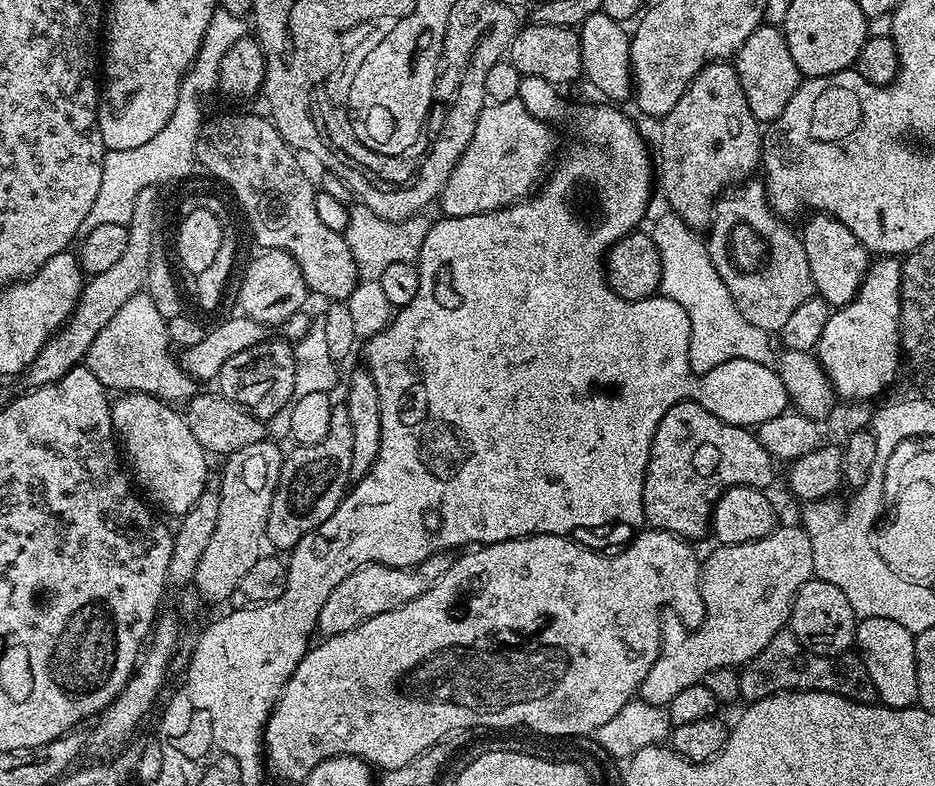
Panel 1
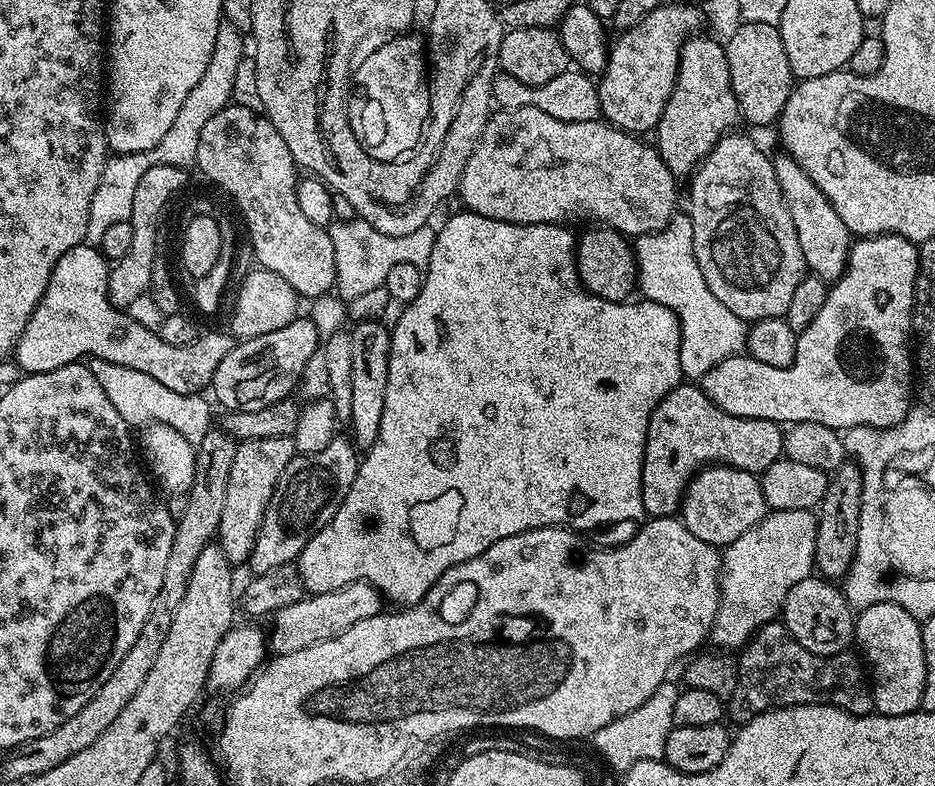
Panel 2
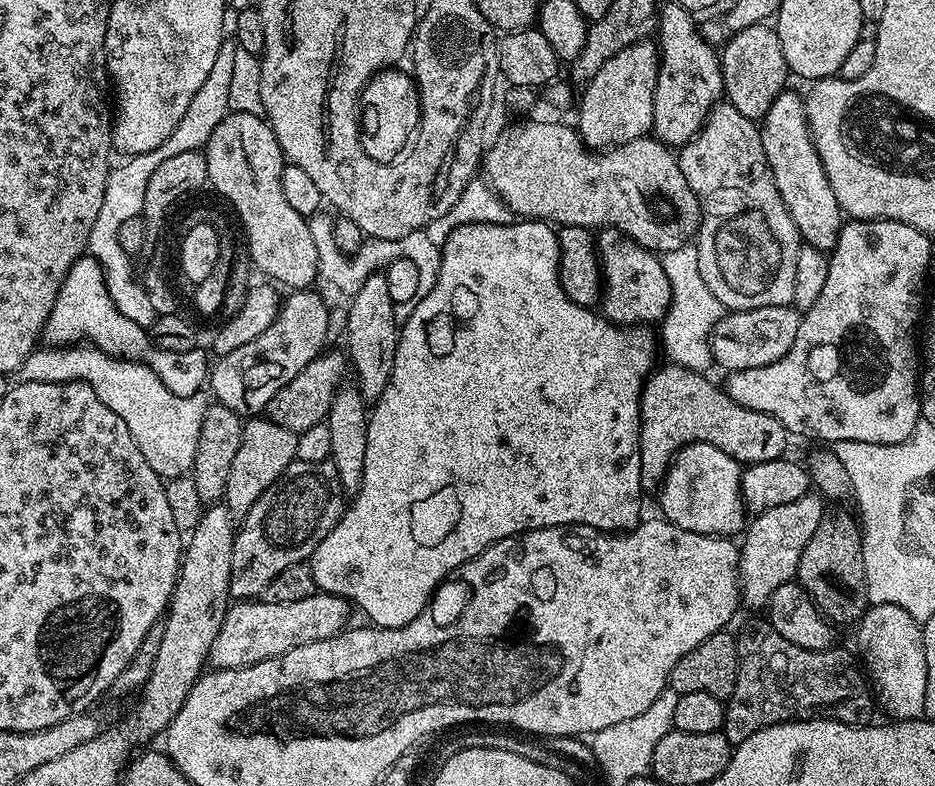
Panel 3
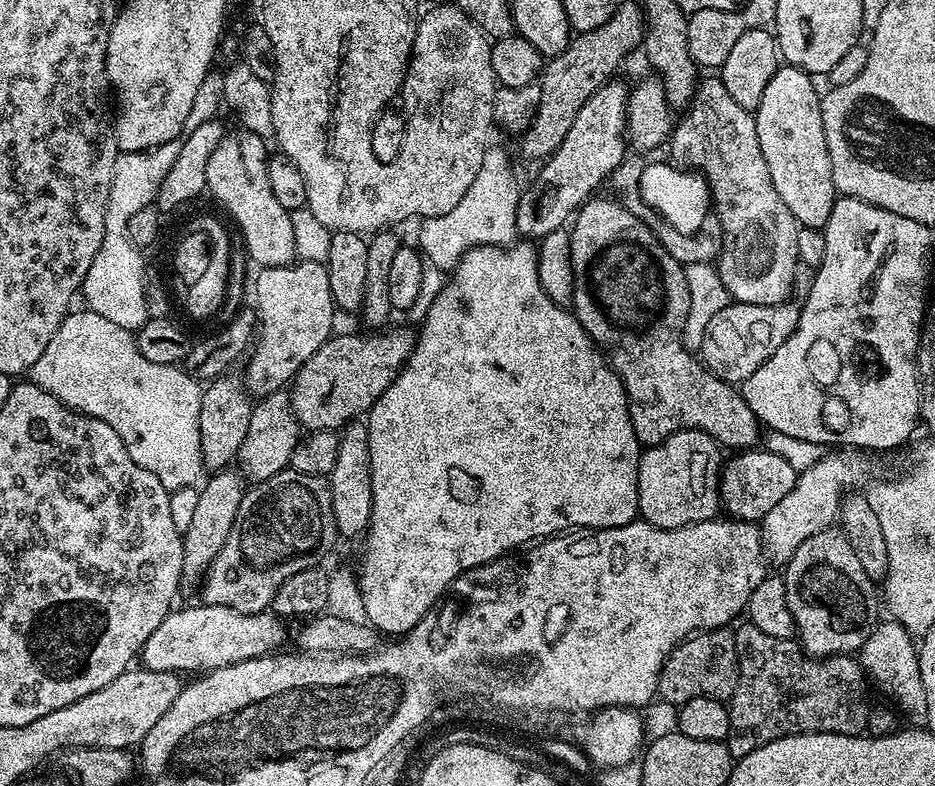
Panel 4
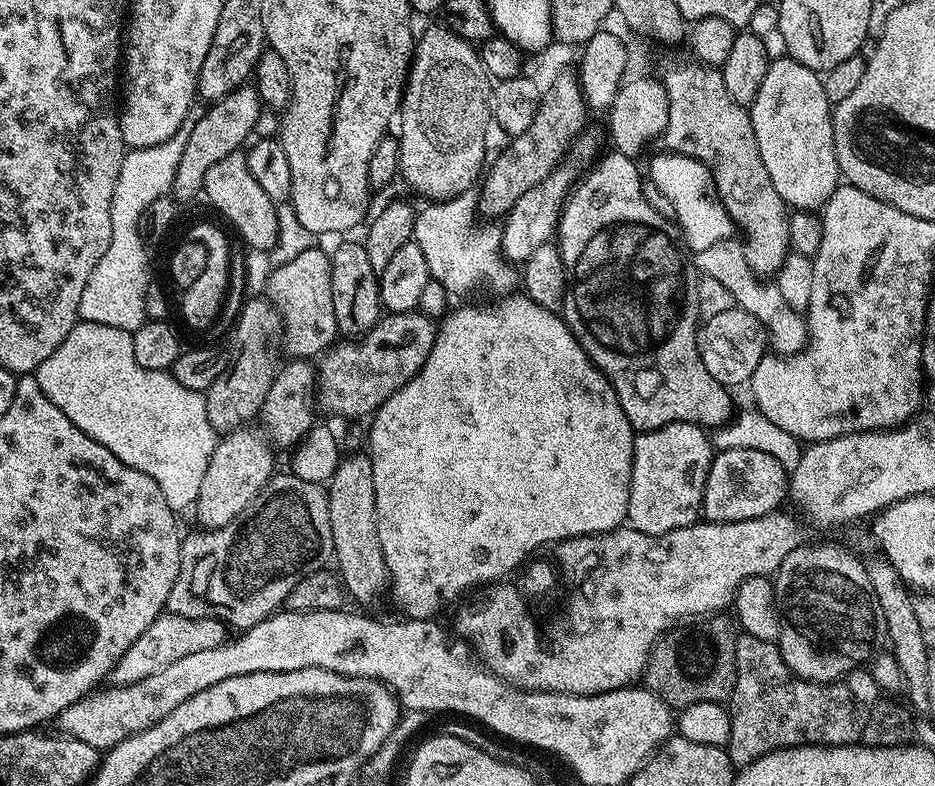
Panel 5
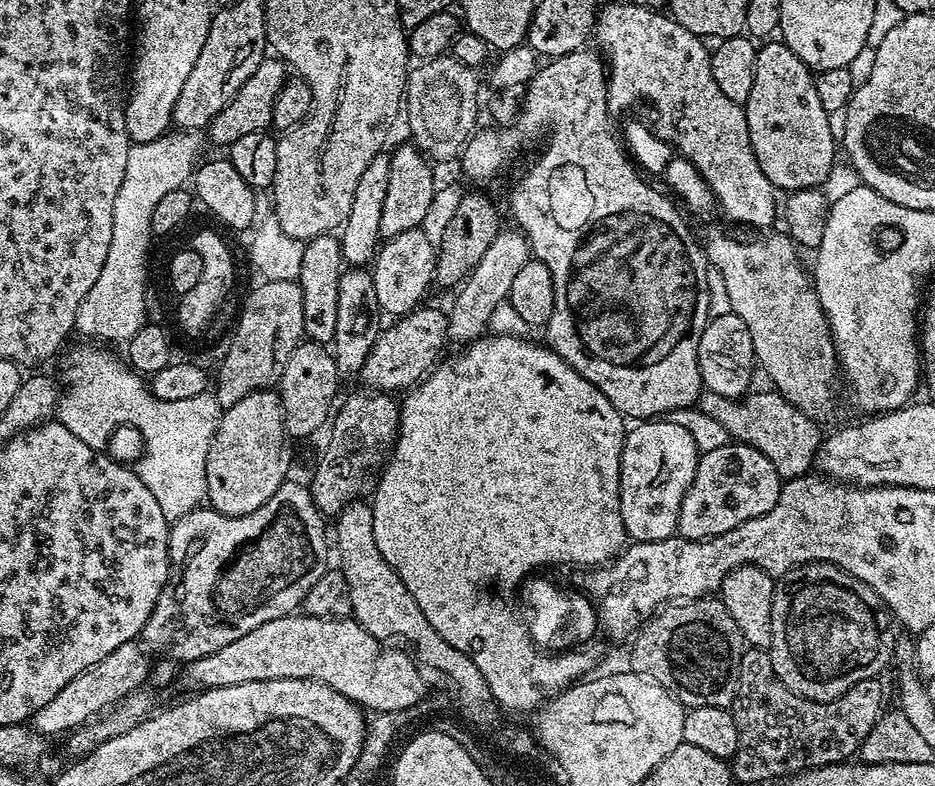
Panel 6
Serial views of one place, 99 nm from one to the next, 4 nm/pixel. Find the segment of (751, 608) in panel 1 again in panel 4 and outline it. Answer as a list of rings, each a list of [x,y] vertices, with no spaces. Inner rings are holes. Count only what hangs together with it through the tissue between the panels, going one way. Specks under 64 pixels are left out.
[[[832,450],[829,456],[824,456],[821,460],[816,460],[808,469],[801,471],[797,475],[794,482],[794,490],[790,490],[790,494],[786,494],[786,498],[782,498],[782,502],[778,502],[778,506],[774,506],[774,510],[770,510],[770,514],[766,514],[763,520],[759,521],[760,541],[764,547],[765,557],[769,561],[772,560],[777,566],[787,564],[788,559],[794,554],[794,550],[798,546],[802,546],[802,542],[806,542],[806,538],[810,538],[810,534],[818,534],[823,528],[831,528],[837,523],[840,515],[840,504],[844,500],[849,490],[856,490],[861,487],[860,483],[868,476],[868,460],[863,451],[860,450]]]

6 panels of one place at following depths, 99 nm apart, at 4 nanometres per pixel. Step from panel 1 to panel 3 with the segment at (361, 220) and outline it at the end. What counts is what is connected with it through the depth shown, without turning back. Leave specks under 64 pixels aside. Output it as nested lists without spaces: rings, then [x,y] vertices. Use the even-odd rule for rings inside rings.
[[[321,210],[312,217],[309,217],[310,234],[313,235],[314,246],[318,249],[319,277],[326,280],[332,287],[345,294],[345,297],[352,297],[365,284],[366,279],[376,272],[381,272],[388,267],[390,262],[400,258],[410,258],[414,266],[418,266],[419,272],[419,297],[425,296],[434,288],[434,283],[440,277],[441,245],[434,243],[425,229],[416,229],[400,239],[376,236],[367,239],[362,247],[352,255],[341,251],[334,242],[333,217]]]

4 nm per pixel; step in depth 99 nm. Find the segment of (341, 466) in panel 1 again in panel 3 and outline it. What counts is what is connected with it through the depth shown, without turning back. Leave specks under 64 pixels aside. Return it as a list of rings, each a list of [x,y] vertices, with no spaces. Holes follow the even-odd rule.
[[[330,458],[316,462],[293,460],[278,482],[271,484],[239,521],[232,547],[231,595],[240,600],[263,597],[266,586],[286,566],[305,563],[312,557],[318,542],[330,534],[345,507],[346,493]]]

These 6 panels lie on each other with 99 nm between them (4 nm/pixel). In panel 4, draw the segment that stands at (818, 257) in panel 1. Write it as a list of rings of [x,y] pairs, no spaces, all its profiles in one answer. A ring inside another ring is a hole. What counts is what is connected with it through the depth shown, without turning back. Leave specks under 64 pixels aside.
[[[777,68],[774,78],[770,78],[770,83],[766,85],[762,94],[762,102],[758,102],[754,109],[754,115],[758,130],[758,146],[762,146],[762,158],[766,158],[766,167],[770,170],[774,190],[778,190],[778,198],[786,202],[786,210],[794,214],[799,227],[823,229],[825,222],[830,218],[830,210],[838,199],[838,193],[832,177],[830,154],[826,150],[826,130],[822,130],[821,93],[816,92],[816,84],[812,80],[815,79],[801,68]]]

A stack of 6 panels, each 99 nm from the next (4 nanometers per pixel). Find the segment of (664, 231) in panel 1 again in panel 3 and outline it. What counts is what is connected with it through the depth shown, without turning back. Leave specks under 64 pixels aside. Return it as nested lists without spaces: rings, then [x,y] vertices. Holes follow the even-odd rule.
[[[681,242],[674,250],[663,253],[666,278],[670,278],[672,301],[668,313],[659,325],[658,344],[668,355],[667,359],[684,368],[704,366],[700,364],[713,363],[712,358],[712,332],[716,324],[726,315],[726,309],[714,294],[710,294],[710,286],[702,282],[702,270],[698,270],[698,250],[695,243]]]

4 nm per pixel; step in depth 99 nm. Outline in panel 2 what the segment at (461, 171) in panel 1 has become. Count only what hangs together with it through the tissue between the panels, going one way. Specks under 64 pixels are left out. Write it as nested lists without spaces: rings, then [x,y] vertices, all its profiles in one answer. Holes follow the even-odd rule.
[[[530,105],[522,106],[520,109],[506,109],[493,111],[486,122],[486,130],[482,130],[482,138],[470,154],[470,162],[466,162],[466,170],[460,179],[458,196],[464,199],[463,207],[469,212],[477,212],[480,216],[501,220],[507,224],[547,224],[563,223],[578,213],[586,218],[597,218],[595,220],[601,225],[612,227],[617,232],[624,234],[629,238],[635,238],[646,233],[654,233],[664,229],[672,216],[677,213],[676,202],[678,192],[676,184],[677,177],[668,166],[662,161],[662,158],[651,143],[644,143],[637,135],[624,132],[613,127],[604,120],[594,120],[588,122],[566,122],[549,116],[545,111],[532,108]]]

